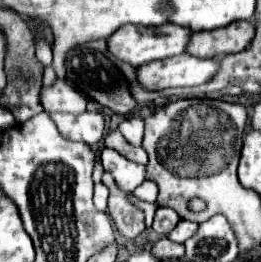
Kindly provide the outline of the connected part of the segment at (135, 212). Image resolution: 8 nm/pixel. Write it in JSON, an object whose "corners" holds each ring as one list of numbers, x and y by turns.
{"corners":[[103,173,103,183,109,187,109,209,107,213,111,215,113,223,117,225,117,231,125,235,127,239,135,239,145,231,145,215,143,211,129,201,127,191,119,189,111,173]]}

